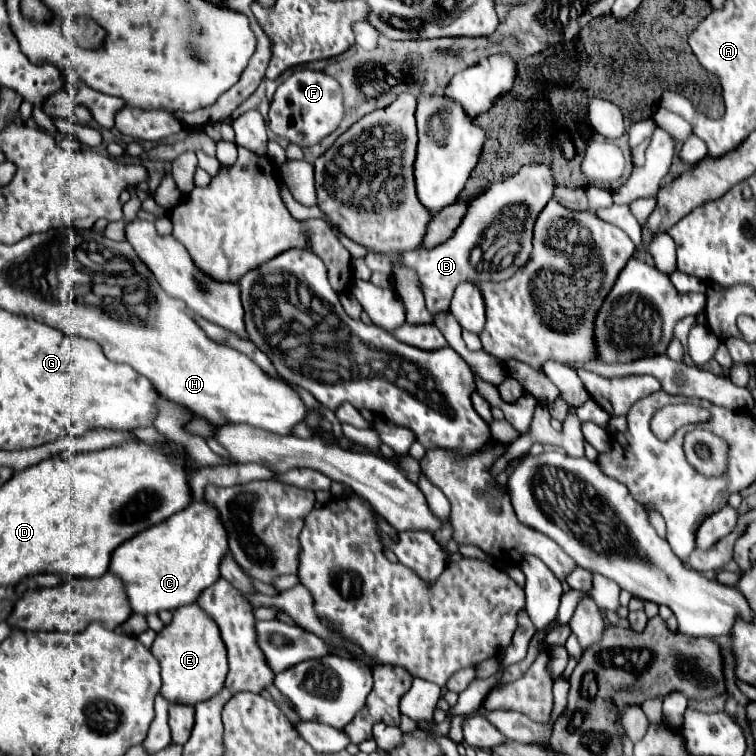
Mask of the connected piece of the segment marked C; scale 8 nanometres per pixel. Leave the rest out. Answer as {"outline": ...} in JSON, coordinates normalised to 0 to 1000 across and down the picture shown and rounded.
{"outline":[[[255,664],[245,675],[229,680],[229,685],[163,717],[147,733],[144,757],[152,759],[163,770],[173,807],[194,815],[202,810],[231,807],[231,804],[255,799],[271,778],[276,778],[282,770],[290,767],[290,743],[300,728],[303,728],[300,704],[295,698],[292,688],[287,685],[287,677],[271,664]]]}

